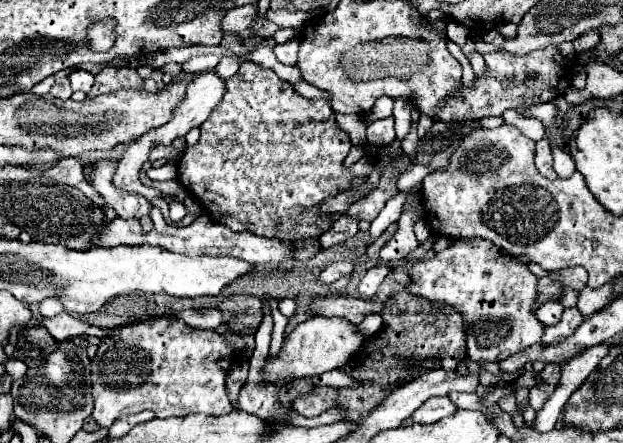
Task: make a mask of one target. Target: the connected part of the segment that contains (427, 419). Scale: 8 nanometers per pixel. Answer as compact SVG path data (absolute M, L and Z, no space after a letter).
M433 397L433 399L427 399L413 415L411 419L415 423L421 423L421 425L429 425L429 423L435 423L443 417L449 417L453 415L457 409L455 405L449 401L449 397Z

